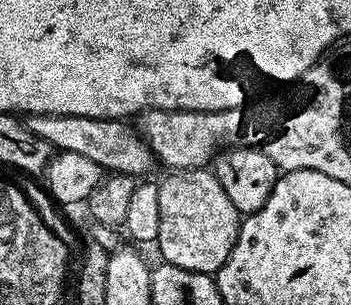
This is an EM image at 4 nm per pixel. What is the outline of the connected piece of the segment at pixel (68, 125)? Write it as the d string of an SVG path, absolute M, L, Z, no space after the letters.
M29 114L26 125L34 136L46 140L52 145L53 151L78 152L78 156L87 156L94 160L105 172L148 176L158 163L148 143L140 137L135 129L128 127L124 120L110 118L91 118L90 116L54 116L53 114Z

